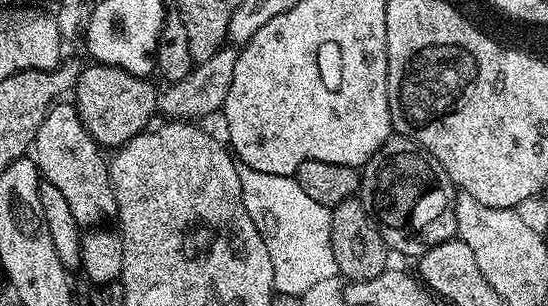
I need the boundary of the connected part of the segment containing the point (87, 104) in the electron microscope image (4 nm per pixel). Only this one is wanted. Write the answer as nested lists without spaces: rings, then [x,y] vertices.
[[[93,62],[92,67],[85,66],[81,70],[74,88],[74,106],[86,133],[94,139],[102,149],[115,149],[128,143],[141,131],[158,111],[158,87],[151,78],[143,75],[131,75],[117,67],[105,63]]]

